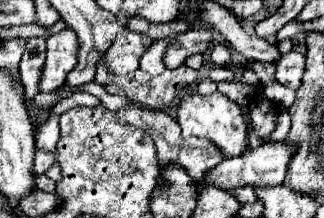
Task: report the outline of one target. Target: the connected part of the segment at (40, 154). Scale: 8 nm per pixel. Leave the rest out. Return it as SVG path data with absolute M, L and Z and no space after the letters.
M36 150L36 158L34 158L34 174L44 174L52 164L56 164L56 150L54 150L54 152Z

